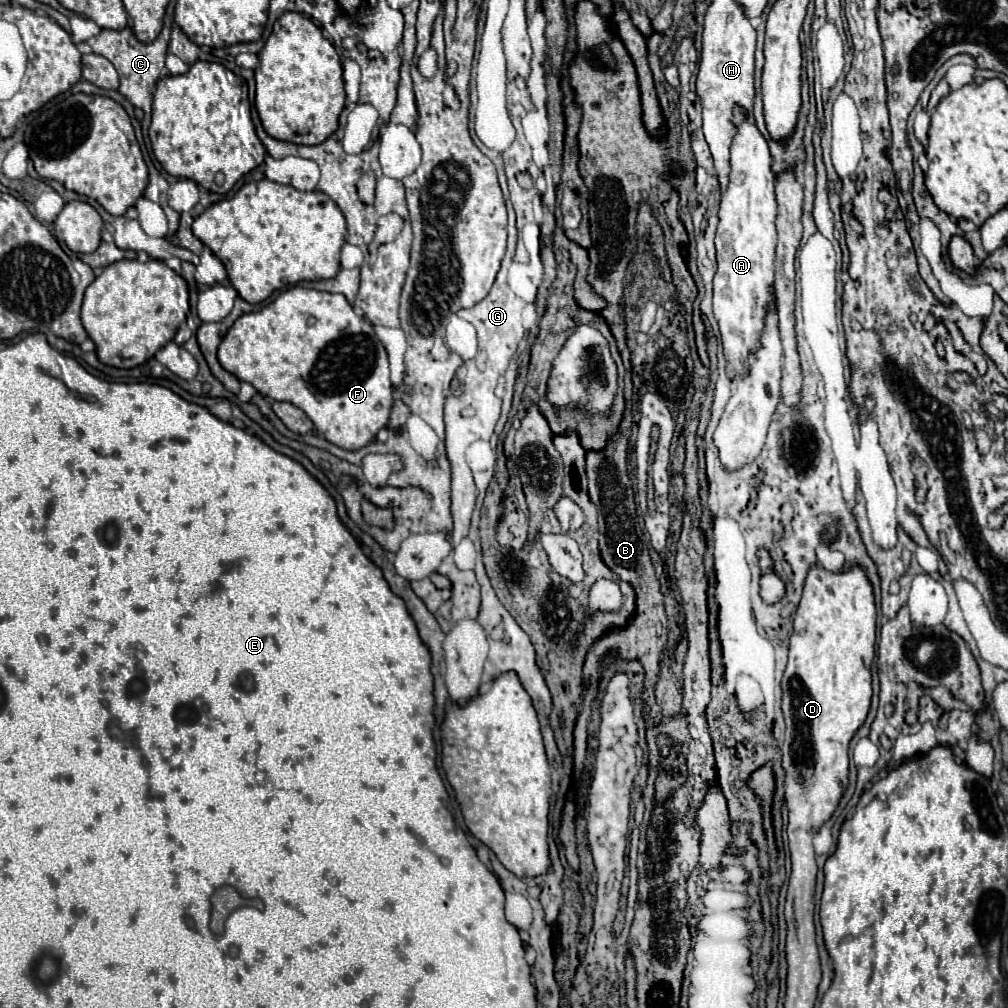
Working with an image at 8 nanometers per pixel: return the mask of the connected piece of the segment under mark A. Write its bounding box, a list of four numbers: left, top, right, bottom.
[713,106,775,378]

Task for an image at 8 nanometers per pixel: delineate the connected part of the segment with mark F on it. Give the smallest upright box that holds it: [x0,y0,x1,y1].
[217,286,393,450]

